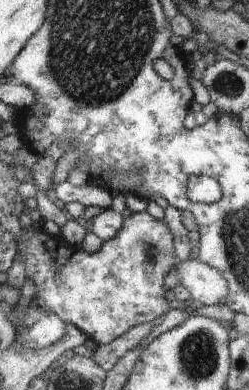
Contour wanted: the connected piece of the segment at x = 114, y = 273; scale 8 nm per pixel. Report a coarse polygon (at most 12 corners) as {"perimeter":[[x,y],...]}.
{"perimeter":[[146,211],[87,253],[40,228],[37,302],[109,345],[173,307],[181,262]]}

